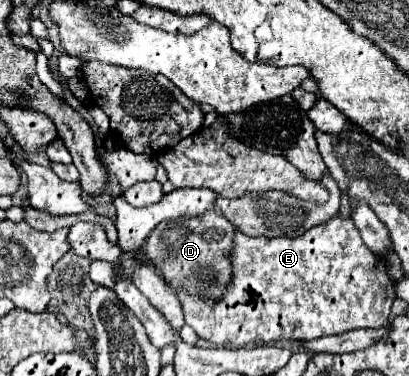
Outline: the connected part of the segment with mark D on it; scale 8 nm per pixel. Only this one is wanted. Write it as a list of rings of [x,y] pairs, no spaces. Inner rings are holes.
[[[206,212],[202,218],[184,218],[174,224],[160,222],[150,232],[148,242],[144,244],[144,250],[148,260],[156,266],[156,272],[166,280],[170,288],[184,288],[192,294],[198,294],[202,298],[210,298],[212,302],[216,302],[218,298],[222,298],[224,288],[232,282],[230,250],[234,244],[234,232],[236,228],[222,214]],[[204,270],[218,284],[204,284],[204,280],[200,282],[198,274],[202,274]]]

